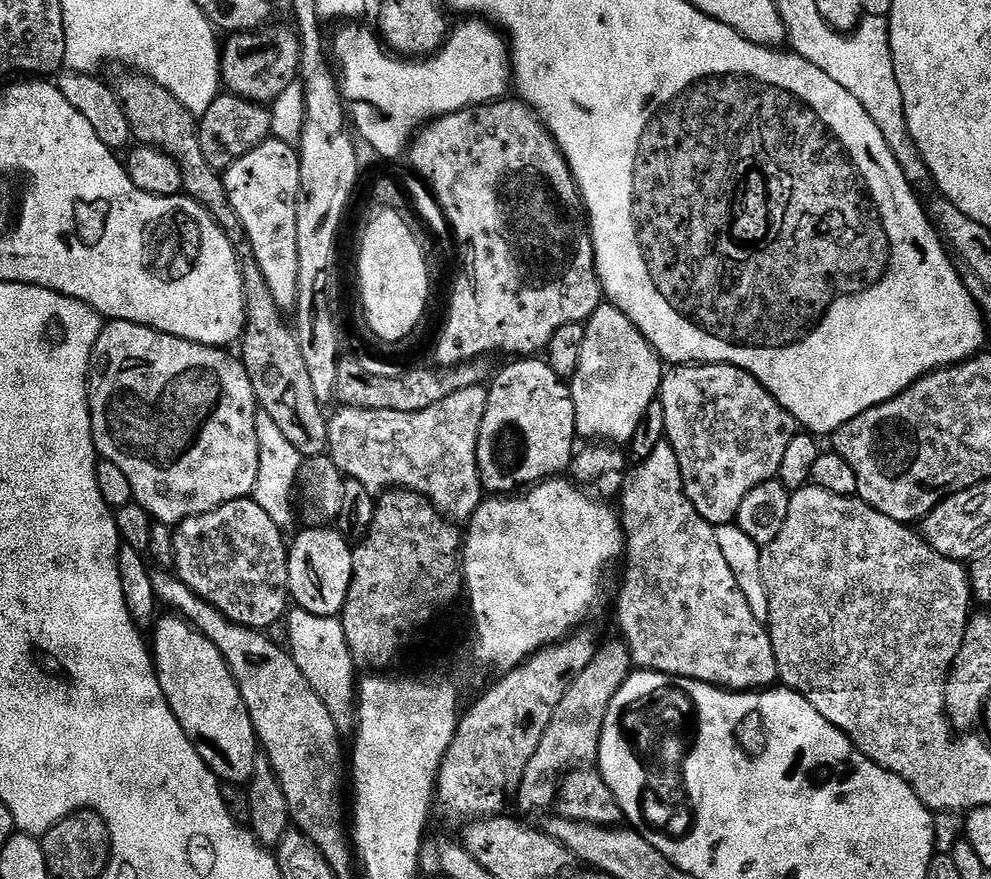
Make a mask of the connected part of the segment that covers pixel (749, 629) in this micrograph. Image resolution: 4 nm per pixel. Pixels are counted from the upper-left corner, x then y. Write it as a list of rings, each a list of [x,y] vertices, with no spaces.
[[[663,439],[651,451],[650,456],[642,463],[635,465],[625,475],[624,486],[618,495],[618,515],[620,525],[624,527],[624,550],[622,565],[624,564],[624,581],[620,584],[620,597],[616,600],[616,620],[620,623],[623,643],[628,646],[628,653],[632,656],[633,665],[645,672],[661,672],[678,676],[685,682],[698,684],[713,684],[715,688],[723,688],[730,692],[751,692],[771,688],[778,680],[778,662],[774,658],[774,646],[770,642],[767,627],[754,618],[754,610],[750,610],[750,602],[746,602],[746,594],[738,590],[738,582],[734,582],[734,573],[726,563],[726,558],[718,547],[718,538],[713,524],[706,522],[698,510],[686,498],[686,490],[682,486],[682,470],[678,466],[678,454],[674,454],[674,446],[670,446],[668,439]]]

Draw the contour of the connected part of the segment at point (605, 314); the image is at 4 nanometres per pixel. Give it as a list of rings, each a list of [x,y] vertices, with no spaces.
[[[610,302],[601,303],[594,314],[584,324],[586,342],[582,342],[582,359],[578,361],[578,370],[572,375],[570,387],[574,414],[576,415],[576,435],[589,436],[592,442],[611,442],[616,446],[624,446],[634,438],[634,430],[638,428],[647,407],[658,400],[660,384],[664,380],[665,365],[657,356],[650,342],[644,335]]]

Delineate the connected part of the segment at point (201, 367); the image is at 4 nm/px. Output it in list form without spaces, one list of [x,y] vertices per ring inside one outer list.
[[[109,320],[101,327],[100,337],[88,363],[88,409],[92,415],[92,443],[103,459],[114,462],[114,466],[126,473],[132,487],[133,501],[143,506],[153,521],[175,526],[186,518],[206,514],[226,502],[247,500],[254,490],[254,482],[258,482],[258,433],[254,427],[258,411],[256,395],[244,363],[230,353],[231,351],[222,348],[211,348],[205,344],[195,344],[177,336],[162,334],[134,322]]]

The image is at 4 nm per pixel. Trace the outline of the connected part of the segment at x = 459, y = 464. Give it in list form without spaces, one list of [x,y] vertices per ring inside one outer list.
[[[483,383],[470,386],[468,390],[459,390],[456,394],[451,394],[448,398],[442,399],[437,405],[430,406],[426,410],[418,410],[417,413],[399,413],[395,410],[372,410],[362,408],[337,407],[336,413],[331,413],[328,421],[328,450],[327,455],[331,456],[334,465],[338,470],[350,479],[357,479],[370,493],[379,494],[385,490],[407,490],[416,492],[420,496],[425,496],[430,503],[453,522],[467,522],[471,520],[473,514],[478,510],[481,500],[485,499],[486,493],[483,484],[480,483],[478,474],[478,434],[482,426],[482,418],[486,414],[486,402],[488,394]]]

